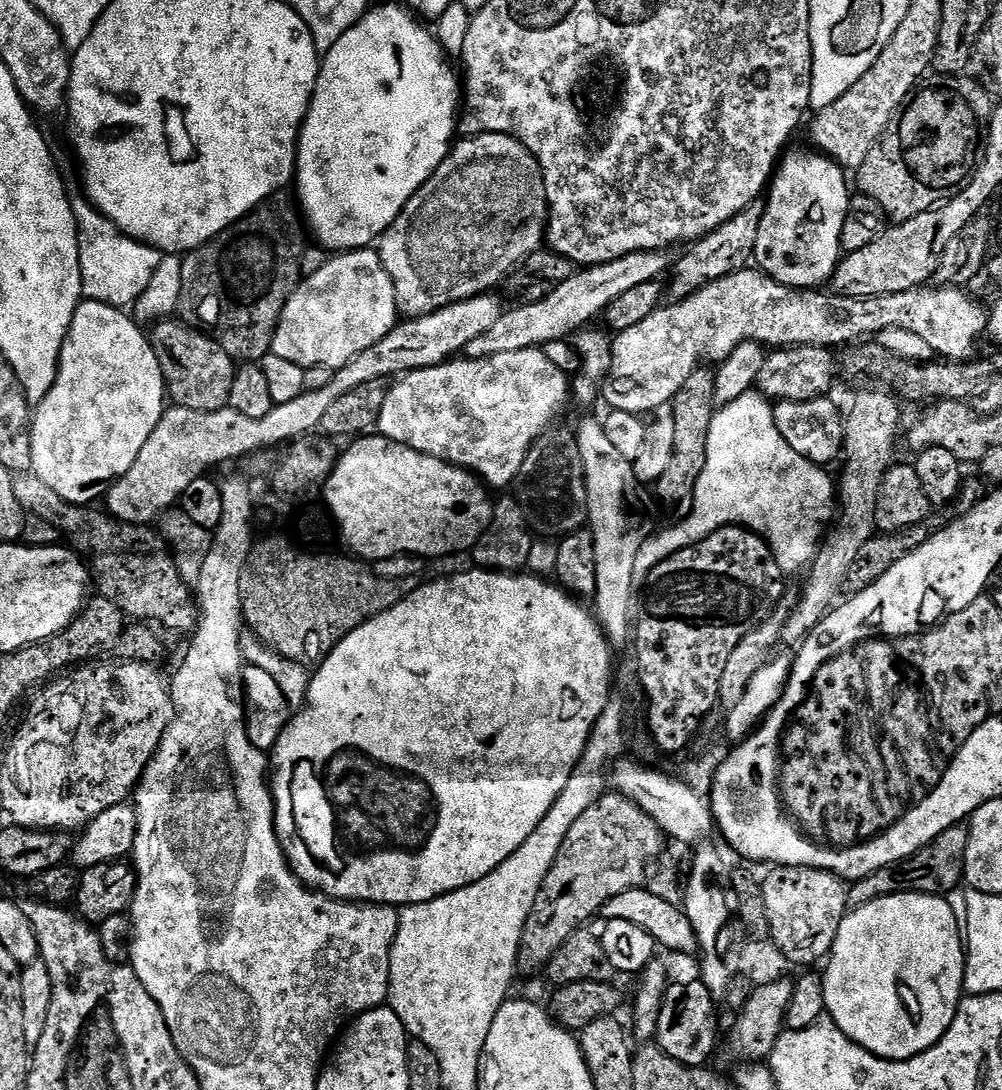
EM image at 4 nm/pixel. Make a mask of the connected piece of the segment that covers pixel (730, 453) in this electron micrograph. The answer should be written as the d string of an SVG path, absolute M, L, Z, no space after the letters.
M753 390L742 394L742 398L734 398L734 402L723 405L712 416L710 422L710 438L706 438L706 470L696 483L692 507L673 528L660 532L656 537L646 538L642 542L642 550L638 550L634 561L633 589L643 589L648 583L648 575L666 558L683 548L694 546L702 542L712 532L729 526L743 526L757 536L763 536L764 541L771 548L780 569L786 574L800 572L811 565L816 556L816 549L820 547L822 531L820 519L828 508L828 503L834 500L834 480L827 476L821 465L810 462L798 454L798 450L790 447L790 442L778 434L778 426L774 422L773 405L770 400Z

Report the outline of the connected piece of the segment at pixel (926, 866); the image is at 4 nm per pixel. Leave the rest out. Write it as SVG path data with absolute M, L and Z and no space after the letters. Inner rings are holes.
M963 823L950 826L938 834L924 848L918 849L912 856L901 860L899 864L884 864L882 870L874 870L861 880L848 884L849 909L861 908L878 898L893 896L899 892L921 892L927 896L947 897L956 887L961 887L966 862L966 842L970 842L970 834Z

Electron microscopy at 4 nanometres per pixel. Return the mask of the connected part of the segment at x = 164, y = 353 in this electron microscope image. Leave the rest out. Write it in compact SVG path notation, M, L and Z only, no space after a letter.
M176 318L153 323L150 339L158 366L162 366L167 399L175 407L203 412L217 412L228 407L230 386L234 386L238 364L226 350L222 350L216 339Z

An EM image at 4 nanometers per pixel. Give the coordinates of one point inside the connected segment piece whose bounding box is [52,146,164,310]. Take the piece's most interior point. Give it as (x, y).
(115, 269)

